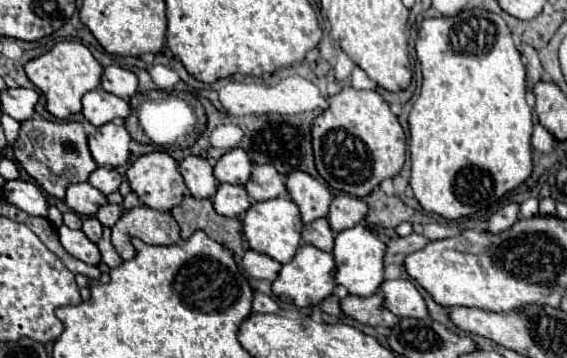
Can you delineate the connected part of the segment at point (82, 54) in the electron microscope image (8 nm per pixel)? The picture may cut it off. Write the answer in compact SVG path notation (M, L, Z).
M59 42L47 54L29 60L25 64L25 72L29 80L45 94L47 110L57 118L69 118L71 114L81 112L81 98L83 94L101 86L103 66L93 58L87 46L81 42Z

